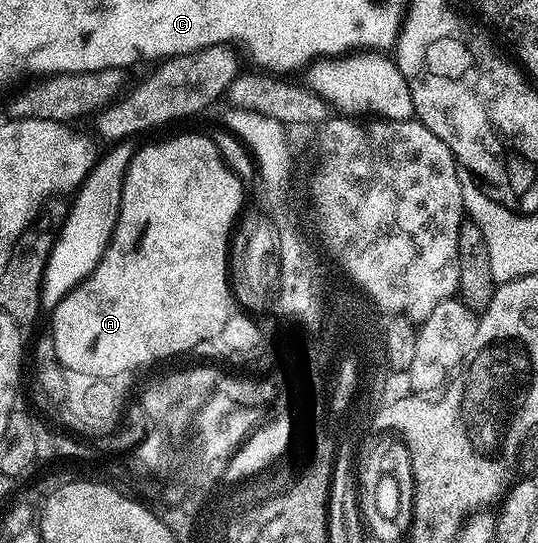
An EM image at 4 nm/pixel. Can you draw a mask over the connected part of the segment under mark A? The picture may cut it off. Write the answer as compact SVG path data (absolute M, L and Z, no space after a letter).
M207 134L176 135L173 139L164 139L161 143L148 143L141 146L130 161L128 172L124 178L122 201L118 221L114 225L114 233L110 237L108 247L100 259L99 265L69 293L57 307L51 308L52 315L52 346L55 362L61 363L64 371L80 371L88 373L90 379L97 375L112 375L124 368L140 367L148 369L151 363L159 359L168 359L171 355L191 352L196 339L204 339L204 335L212 335L224 321L224 311L228 311L228 299L233 295L229 282L229 244L233 238L237 223L232 215L241 210L246 203L244 197L245 184L227 167L226 161L220 156L215 141Z

